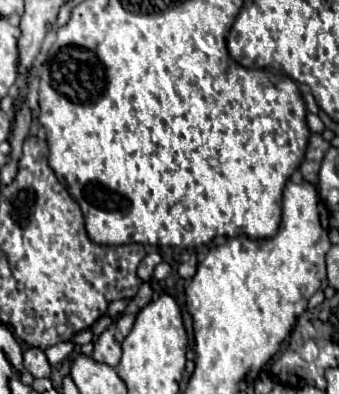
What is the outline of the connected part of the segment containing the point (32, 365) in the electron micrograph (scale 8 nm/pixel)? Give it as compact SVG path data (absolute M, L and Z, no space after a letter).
M29 348L23 354L23 366L33 374L33 378L49 378L51 374L51 364L43 350L39 348Z

